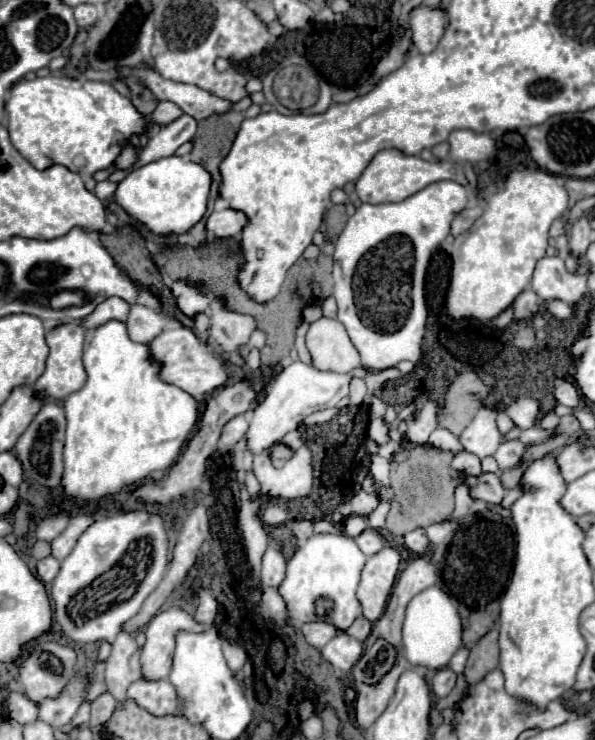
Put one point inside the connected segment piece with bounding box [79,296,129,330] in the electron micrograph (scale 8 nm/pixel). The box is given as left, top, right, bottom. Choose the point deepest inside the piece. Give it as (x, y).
(113, 309)

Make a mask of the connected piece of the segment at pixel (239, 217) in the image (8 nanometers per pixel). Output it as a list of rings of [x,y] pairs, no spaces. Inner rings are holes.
[[[227,208],[227,210],[213,212],[207,218],[207,230],[217,238],[231,238],[231,236],[241,234],[241,228],[245,226],[245,222],[247,218],[243,212]]]

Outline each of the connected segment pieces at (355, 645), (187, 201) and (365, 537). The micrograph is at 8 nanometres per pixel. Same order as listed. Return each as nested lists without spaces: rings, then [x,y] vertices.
[[[341,632],[321,648],[321,656],[337,670],[337,672],[351,672],[353,664],[361,658],[363,654],[363,644],[357,638],[351,638],[349,634]]]
[[[167,156],[129,172],[117,184],[113,200],[131,218],[147,226],[153,234],[171,236],[191,230],[203,218],[209,188],[211,188],[211,176],[203,166],[187,162],[181,156]]]
[[[365,528],[365,530],[355,538],[355,542],[359,544],[359,548],[363,550],[365,556],[373,556],[375,552],[379,552],[379,550],[383,548],[383,536],[381,536],[377,530],[373,530],[373,528]]]

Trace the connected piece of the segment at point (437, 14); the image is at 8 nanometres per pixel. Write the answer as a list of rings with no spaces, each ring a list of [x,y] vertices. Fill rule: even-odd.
[[[415,8],[411,12],[413,44],[421,54],[433,52],[445,32],[445,12],[439,8]]]

